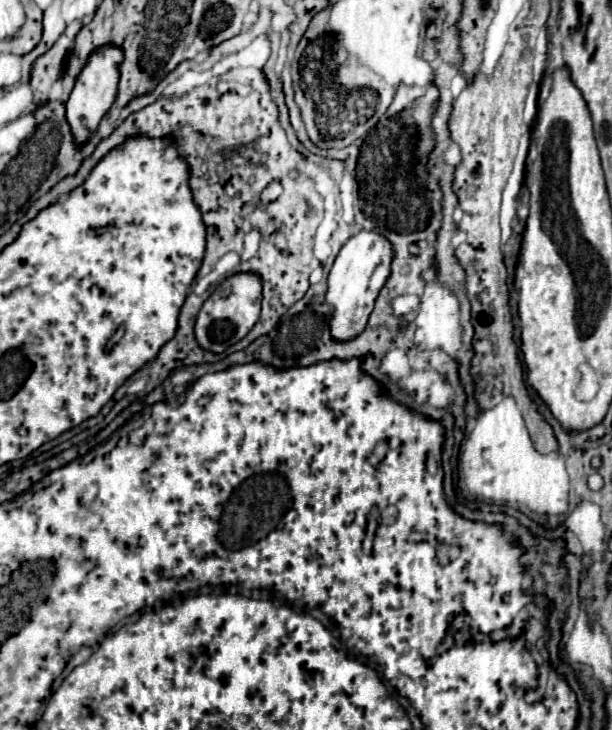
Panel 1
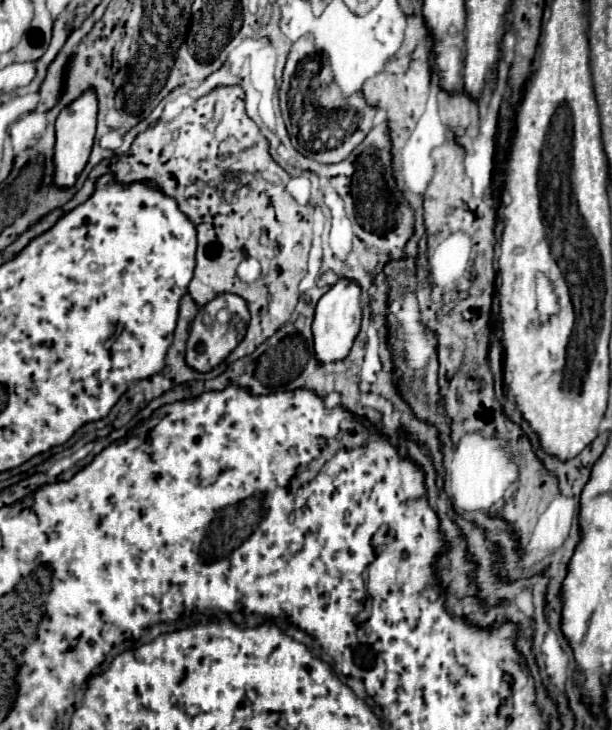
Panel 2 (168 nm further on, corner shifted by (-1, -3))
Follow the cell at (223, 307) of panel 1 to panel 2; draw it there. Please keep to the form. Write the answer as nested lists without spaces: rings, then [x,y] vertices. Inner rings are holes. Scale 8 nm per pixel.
[[[221,294],[217,298],[213,298],[207,306],[203,306],[199,310],[199,314],[195,316],[195,322],[191,326],[191,334],[187,340],[187,348],[185,348],[185,362],[189,368],[197,370],[197,372],[209,372],[215,366],[219,366],[241,342],[241,338],[245,336],[245,328],[249,322],[249,308],[247,302],[235,294]],[[219,310],[227,310],[231,314],[229,324],[219,324],[217,322],[217,312]]]

